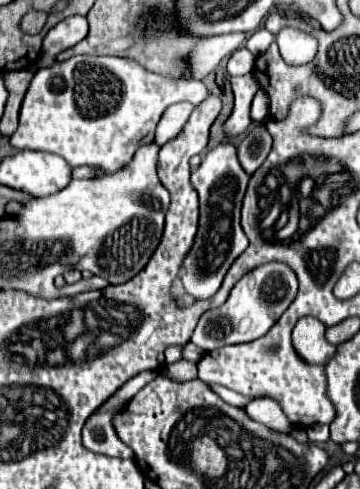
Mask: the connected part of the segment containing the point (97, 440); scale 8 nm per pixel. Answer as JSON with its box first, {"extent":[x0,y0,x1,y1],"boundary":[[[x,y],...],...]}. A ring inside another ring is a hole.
{"extent":[83,407,133,459],"boundary":[[[123,407],[111,409],[111,411],[95,411],[85,427],[83,427],[83,445],[93,451],[93,453],[101,453],[107,457],[121,457],[121,459],[133,459],[133,449],[127,447],[115,427],[113,427],[113,419],[117,413],[121,413]]]}

